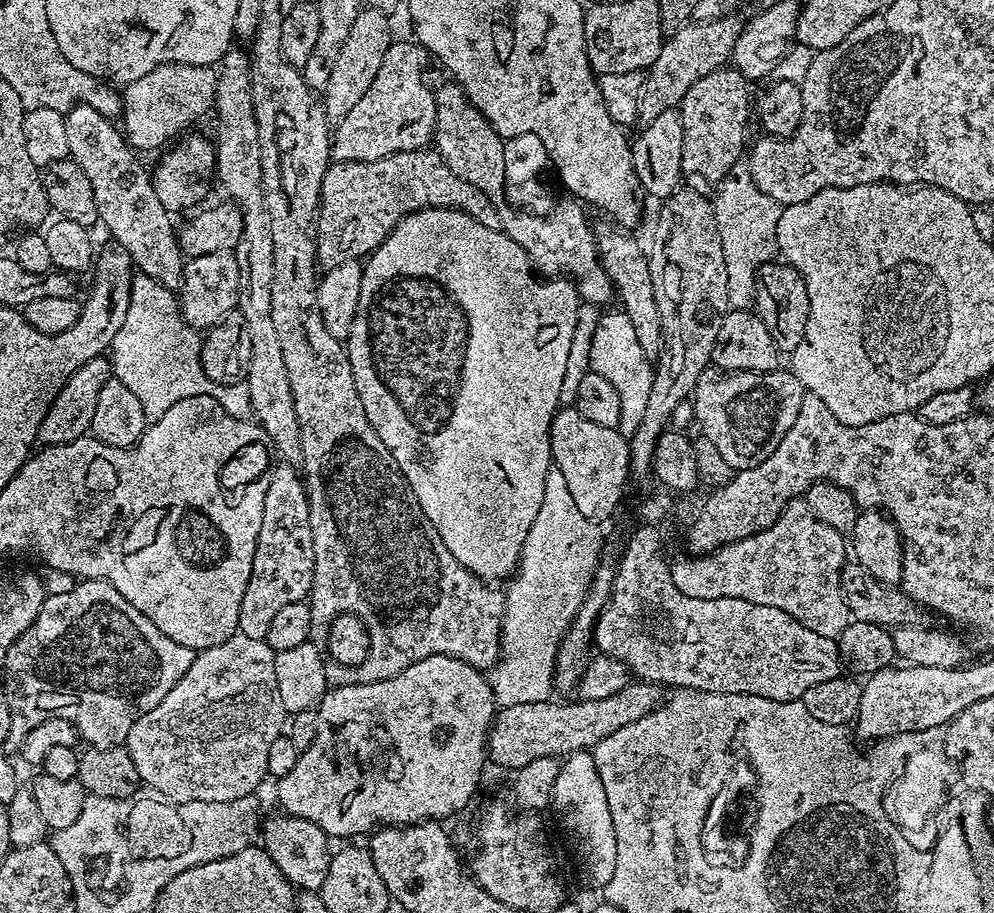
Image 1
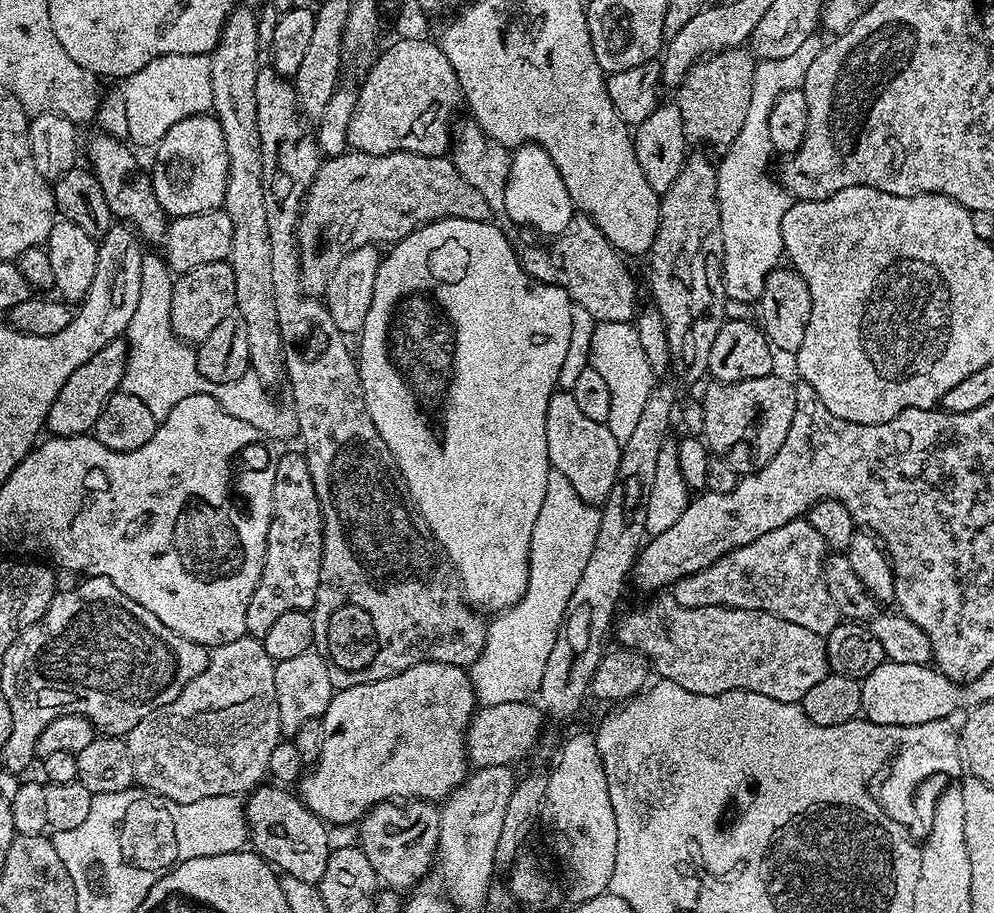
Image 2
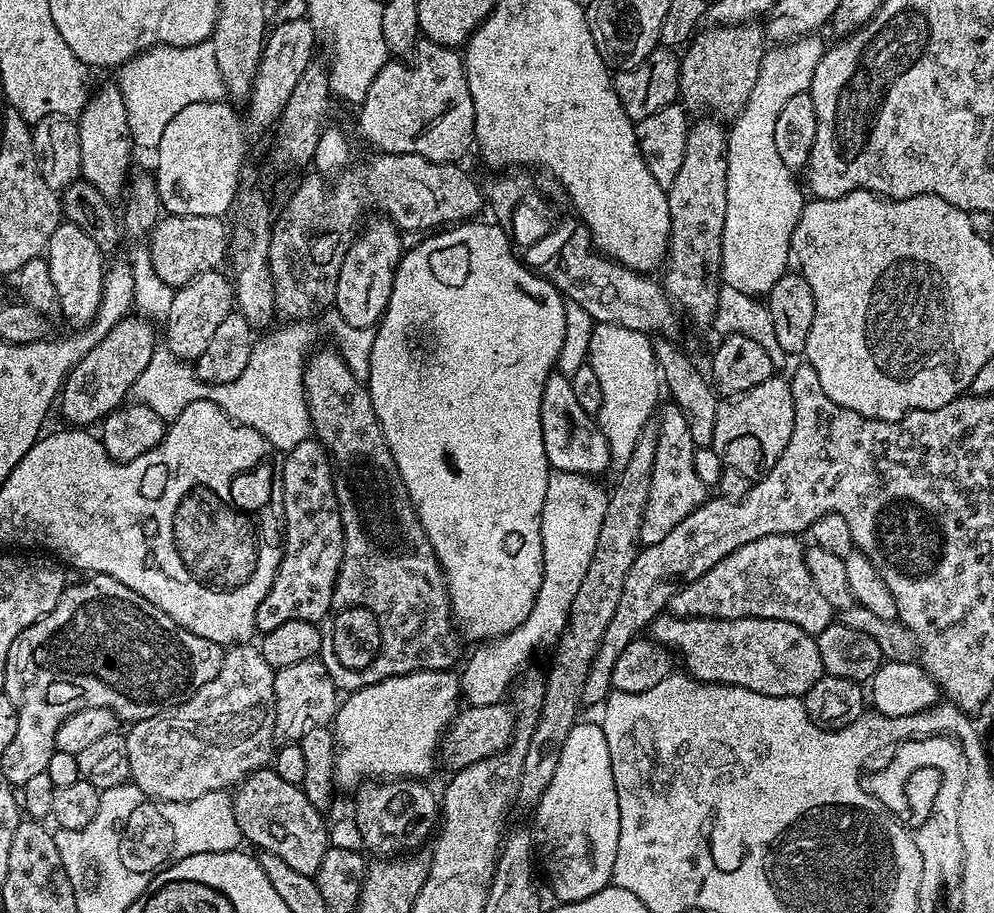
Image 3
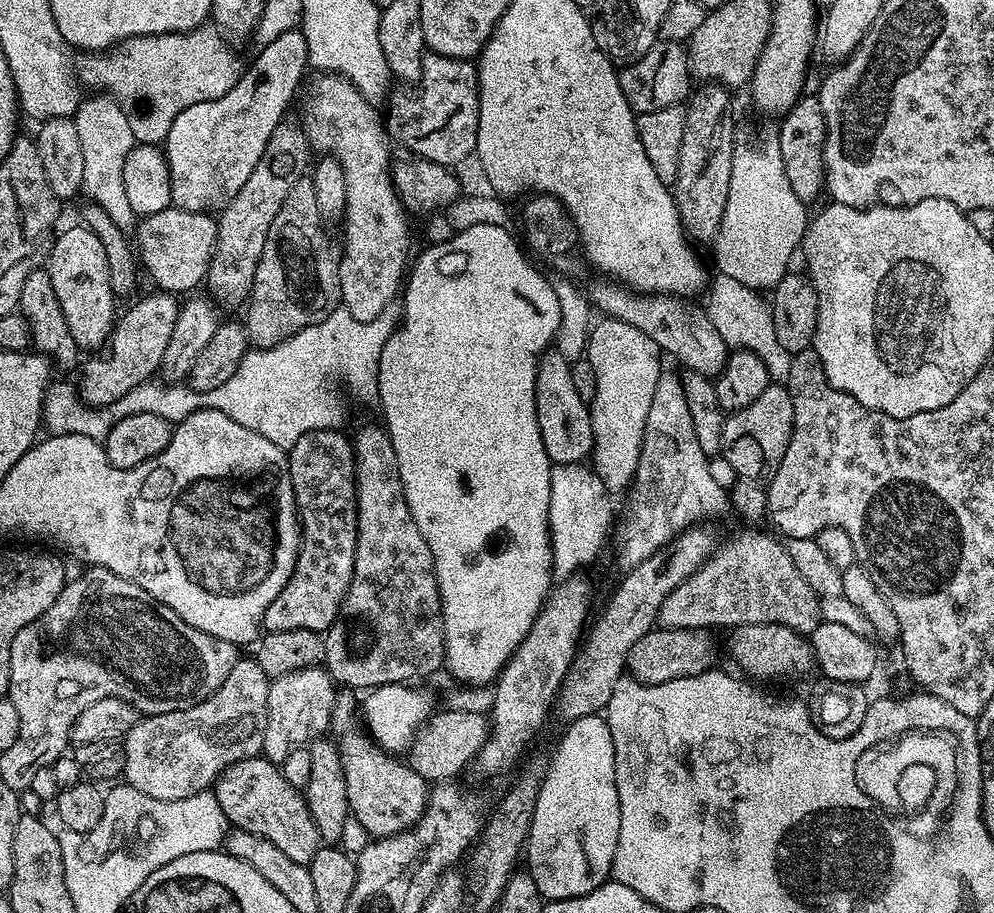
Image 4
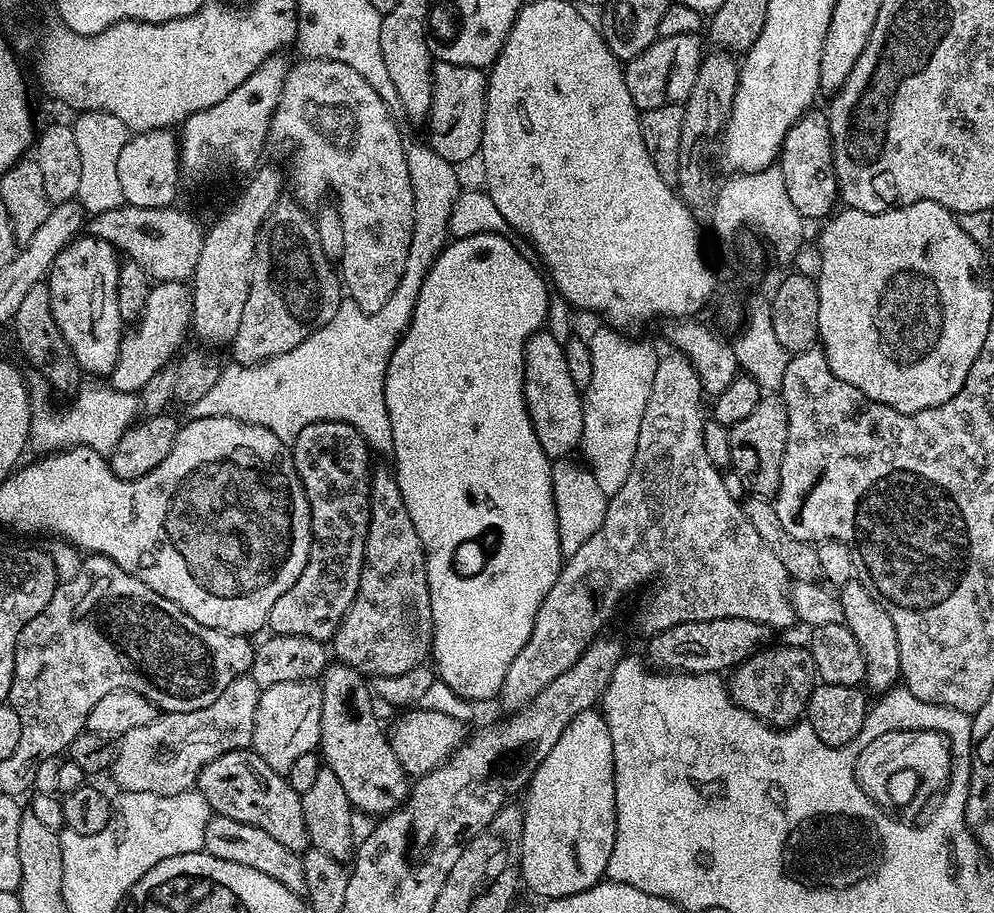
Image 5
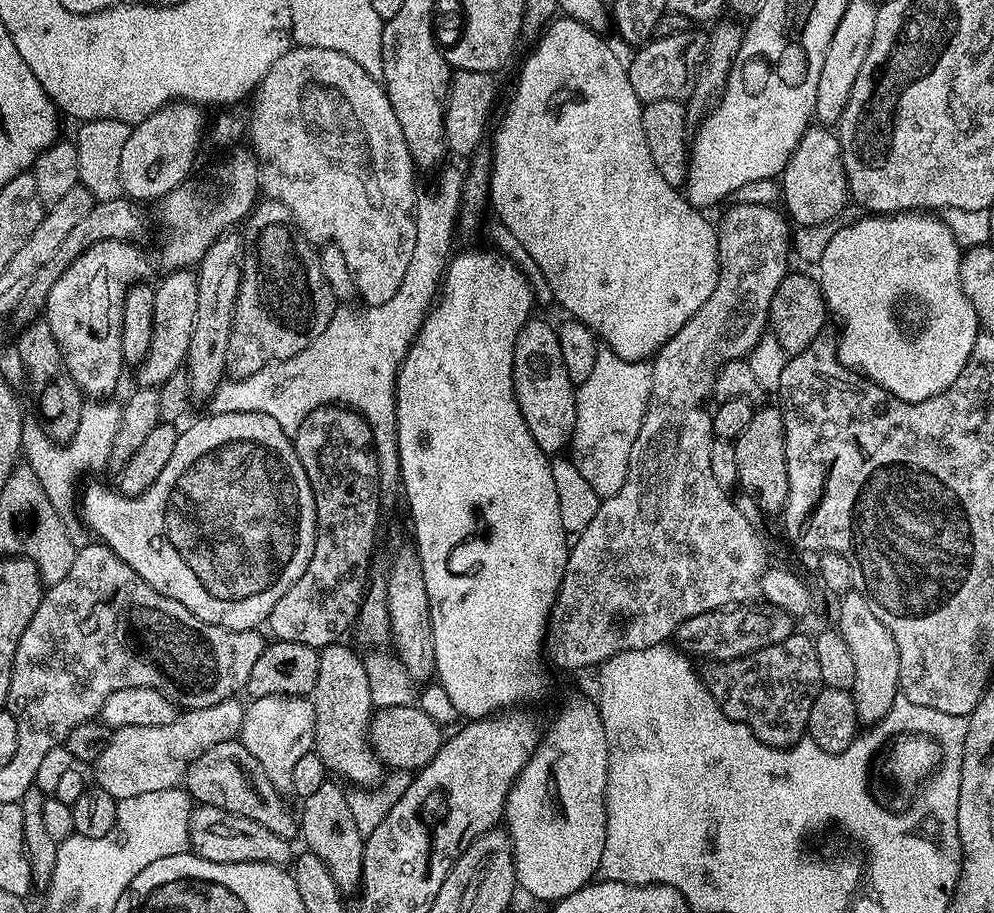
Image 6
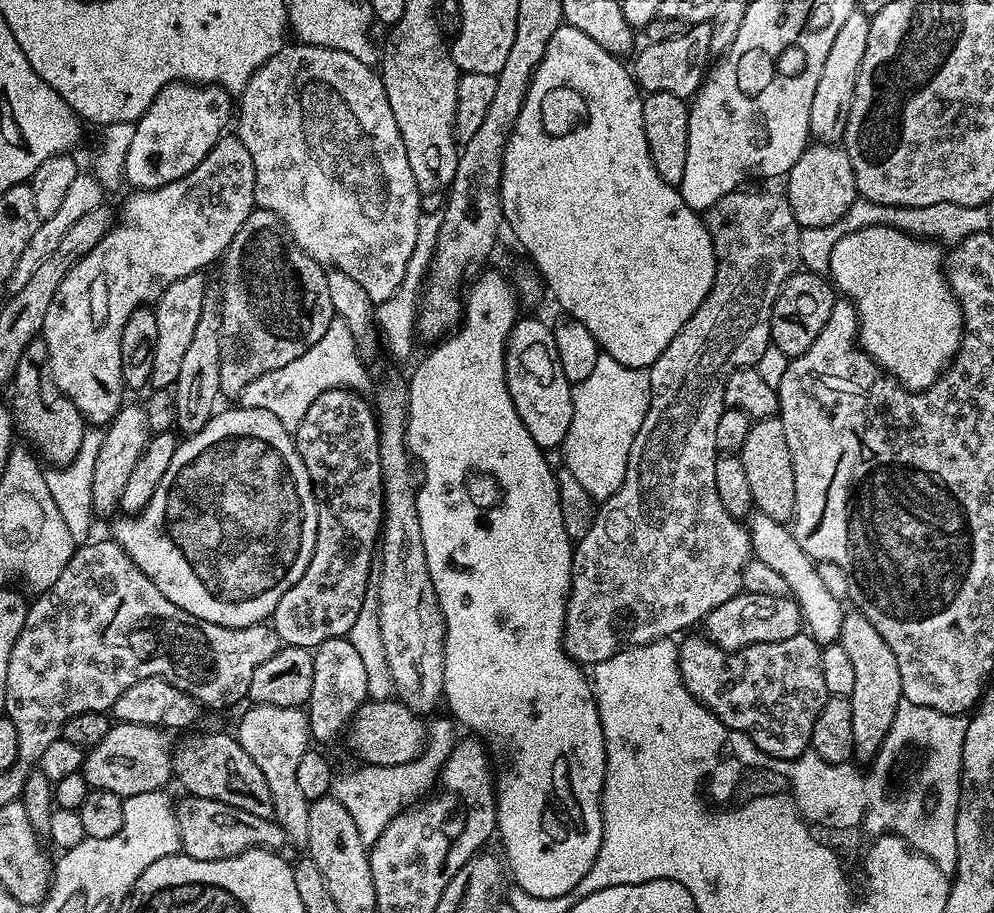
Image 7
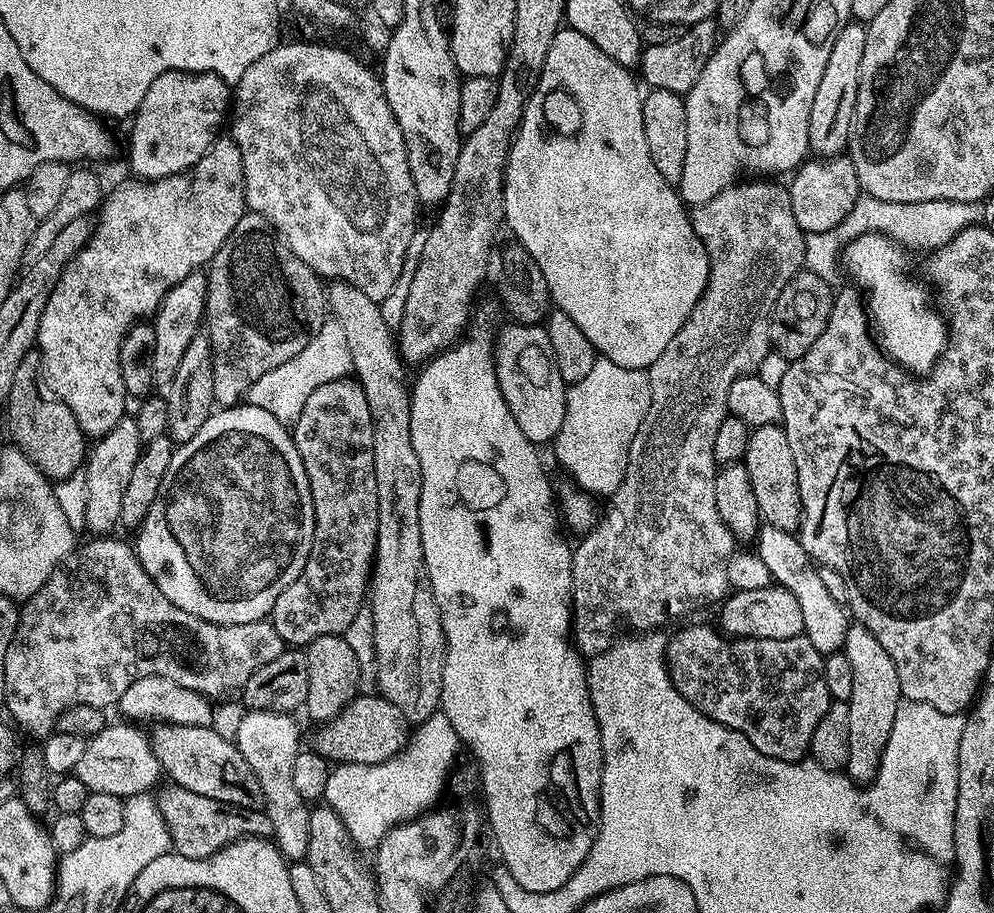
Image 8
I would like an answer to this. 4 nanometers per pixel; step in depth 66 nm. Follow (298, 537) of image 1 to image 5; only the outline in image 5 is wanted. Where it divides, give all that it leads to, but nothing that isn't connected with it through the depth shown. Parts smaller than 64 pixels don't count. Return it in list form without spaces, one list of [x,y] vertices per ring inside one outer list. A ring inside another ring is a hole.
[[[323,420],[322,422],[314,422],[310,426],[306,426],[306,430],[302,430],[302,434],[298,434],[298,438],[290,445],[290,451],[294,466],[300,475],[302,486],[306,490],[306,498],[310,506],[310,514],[312,515],[312,549],[310,550],[308,561],[302,570],[302,574],[298,574],[298,582],[294,582],[294,586],[290,586],[290,590],[286,590],[286,594],[282,594],[282,598],[278,598],[278,602],[274,602],[274,606],[270,606],[267,627],[269,629],[272,628],[271,631],[277,636],[298,634],[302,638],[314,638],[315,640],[328,642],[336,635],[340,620],[346,614],[346,610],[350,610],[350,606],[354,602],[354,594],[358,594],[358,578],[362,578],[364,543],[366,542],[366,534],[368,533],[368,498],[372,495],[372,473],[374,465],[368,461],[370,449],[368,441],[365,440],[363,434],[354,425],[347,424],[341,420]]]

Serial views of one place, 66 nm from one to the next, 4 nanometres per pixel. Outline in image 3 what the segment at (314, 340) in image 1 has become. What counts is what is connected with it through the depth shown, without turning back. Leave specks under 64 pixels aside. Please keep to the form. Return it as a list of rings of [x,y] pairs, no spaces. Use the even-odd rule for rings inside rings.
[[[313,351],[307,357],[308,365],[303,365],[302,368],[304,397],[312,419],[312,430],[315,439],[328,449],[334,465],[336,503],[340,506],[340,521],[344,527],[344,557],[340,563],[340,573],[336,579],[332,598],[338,598],[340,590],[346,590],[346,592],[338,600],[338,610],[331,608],[326,620],[341,622],[342,614],[348,614],[356,609],[371,617],[378,626],[378,660],[372,662],[372,668],[366,666],[364,672],[338,672],[334,677],[336,666],[324,664],[331,679],[344,676],[343,691],[349,693],[356,691],[357,688],[374,686],[374,682],[394,680],[411,672],[447,672],[455,669],[461,659],[461,637],[452,619],[448,578],[410,502],[408,487],[402,482],[402,474],[394,462],[394,454],[390,454],[390,446],[386,446],[386,438],[374,414],[368,389],[350,370],[348,363],[340,357],[339,351],[331,351]],[[360,592],[366,594],[370,604],[362,600],[362,596],[358,596]],[[456,659],[458,659],[457,664]]]

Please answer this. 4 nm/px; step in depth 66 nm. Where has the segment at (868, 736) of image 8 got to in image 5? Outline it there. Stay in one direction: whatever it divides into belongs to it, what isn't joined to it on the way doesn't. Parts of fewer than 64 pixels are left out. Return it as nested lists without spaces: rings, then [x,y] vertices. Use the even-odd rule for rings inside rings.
[[[854,578],[850,582],[839,585],[838,597],[844,608],[844,621],[850,634],[858,640],[858,646],[862,650],[862,658],[866,666],[864,675],[867,687],[873,688],[876,694],[883,694],[889,688],[897,687],[901,679],[900,655],[898,654],[898,634],[894,630],[894,622],[890,622],[890,614],[868,593],[865,584]]]

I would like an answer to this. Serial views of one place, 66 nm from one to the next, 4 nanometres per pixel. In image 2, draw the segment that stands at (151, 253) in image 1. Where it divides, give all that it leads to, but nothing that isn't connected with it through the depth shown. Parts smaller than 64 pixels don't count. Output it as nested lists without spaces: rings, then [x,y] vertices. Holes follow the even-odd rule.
[[[105,134],[97,135],[89,144],[86,144],[86,156],[88,152],[89,162],[87,163],[102,186],[102,194],[106,194],[106,206],[110,206],[113,217],[117,221],[135,229],[141,241],[148,243],[149,240],[156,246],[163,245],[170,220],[155,197],[151,175],[140,169],[135,156],[137,153],[123,139]]]

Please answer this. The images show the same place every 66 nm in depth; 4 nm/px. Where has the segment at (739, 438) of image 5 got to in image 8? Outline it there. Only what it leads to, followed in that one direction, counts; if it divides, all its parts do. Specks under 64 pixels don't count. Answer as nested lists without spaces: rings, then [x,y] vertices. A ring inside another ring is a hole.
[[[772,425],[753,429],[748,437],[742,465],[748,471],[761,521],[780,531],[799,533],[804,506],[798,488],[798,466],[794,466],[794,450],[790,450],[783,427]]]

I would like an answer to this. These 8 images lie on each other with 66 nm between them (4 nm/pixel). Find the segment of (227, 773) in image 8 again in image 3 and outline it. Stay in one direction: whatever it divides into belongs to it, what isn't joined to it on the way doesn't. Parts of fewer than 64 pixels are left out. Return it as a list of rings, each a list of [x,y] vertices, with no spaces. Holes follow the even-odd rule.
[[[265,766],[252,772],[245,780],[241,780],[235,785],[234,793],[236,797],[231,797],[230,814],[235,818],[236,825],[240,828],[240,835],[245,841],[257,844],[257,849],[263,852],[278,854],[284,862],[289,863],[298,874],[306,874],[315,877],[318,866],[322,866],[322,858],[329,848],[328,830],[329,825],[324,824],[321,809],[313,806],[310,798],[306,798],[303,787],[299,784],[285,782],[278,778],[278,774],[271,767]]]

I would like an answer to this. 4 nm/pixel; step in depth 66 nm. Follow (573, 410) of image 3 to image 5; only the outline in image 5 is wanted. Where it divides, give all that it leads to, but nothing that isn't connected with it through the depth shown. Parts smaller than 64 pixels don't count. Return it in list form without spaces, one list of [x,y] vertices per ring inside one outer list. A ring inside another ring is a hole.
[[[546,330],[530,336],[524,347],[524,397],[534,434],[544,453],[550,458],[575,453],[582,438],[582,392],[570,379],[564,344]]]

